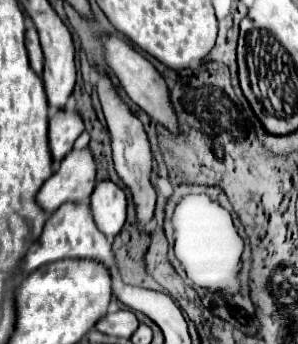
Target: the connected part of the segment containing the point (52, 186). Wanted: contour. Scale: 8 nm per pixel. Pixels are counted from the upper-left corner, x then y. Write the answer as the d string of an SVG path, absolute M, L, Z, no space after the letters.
M89 148L75 150L65 156L57 172L41 186L37 202L45 212L55 212L63 202L89 200L97 184L95 158Z

